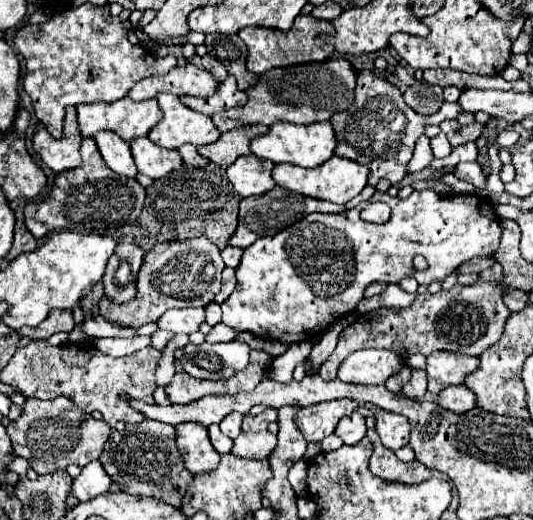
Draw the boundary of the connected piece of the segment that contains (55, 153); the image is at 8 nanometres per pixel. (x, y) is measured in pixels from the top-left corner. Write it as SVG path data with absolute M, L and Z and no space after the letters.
M67 107L63 137L55 139L47 133L47 129L39 129L33 135L33 149L49 169L53 169L55 173L61 173L65 169L73 169L81 165L81 153L79 153L81 139L83 137L79 133L75 107Z

